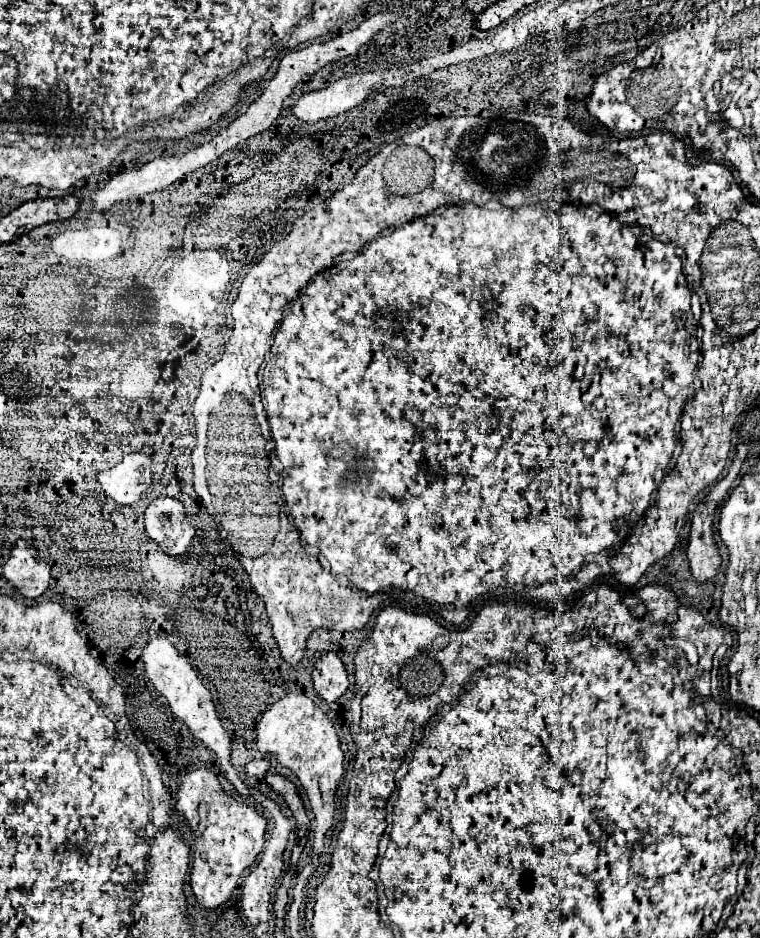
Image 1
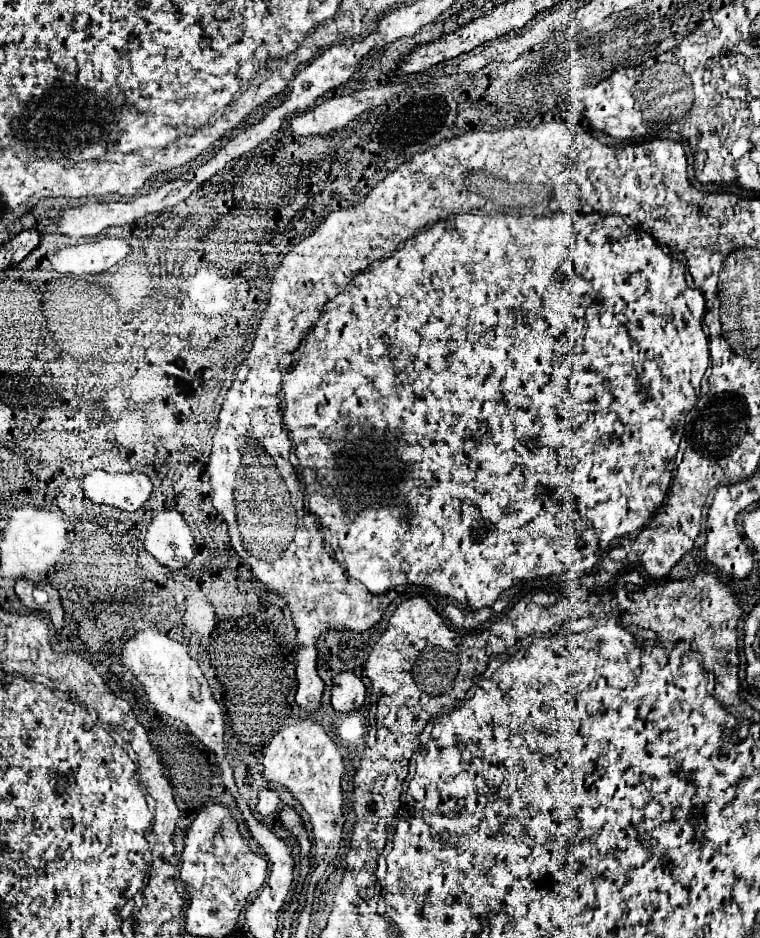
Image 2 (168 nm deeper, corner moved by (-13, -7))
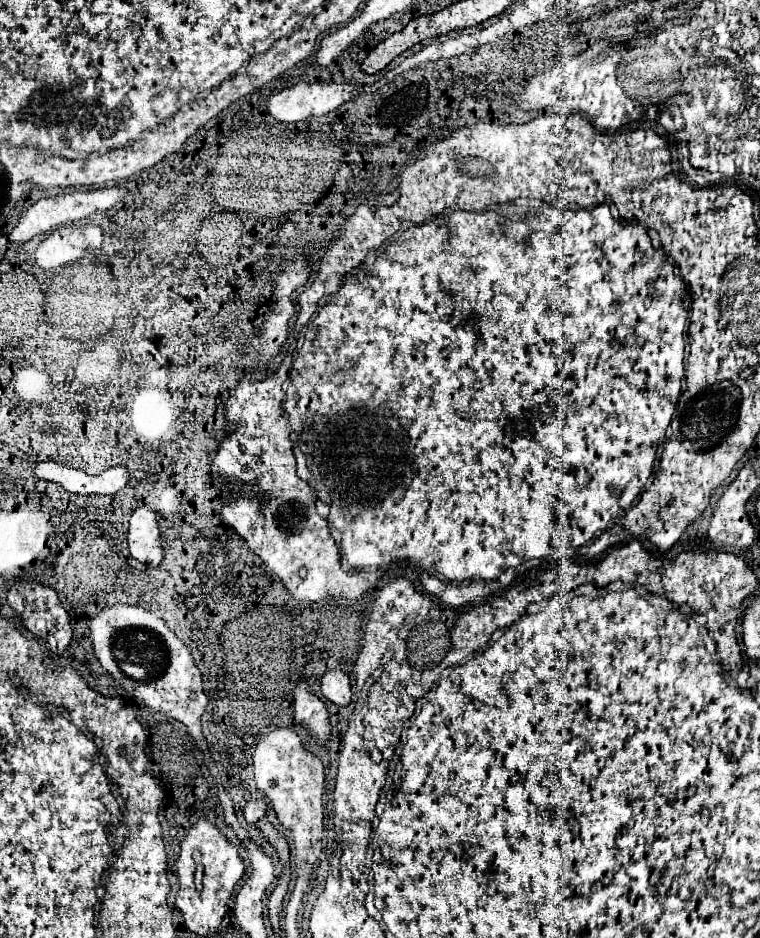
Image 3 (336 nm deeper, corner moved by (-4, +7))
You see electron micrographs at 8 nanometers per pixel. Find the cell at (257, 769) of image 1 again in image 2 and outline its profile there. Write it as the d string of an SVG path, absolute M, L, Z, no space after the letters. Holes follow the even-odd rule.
M266 788L266 790L260 792L260 800L258 800L258 806L256 806L256 808L258 808L258 814L260 814L262 818L266 818L266 816L278 812L278 804L280 804L278 794L276 794L274 790Z

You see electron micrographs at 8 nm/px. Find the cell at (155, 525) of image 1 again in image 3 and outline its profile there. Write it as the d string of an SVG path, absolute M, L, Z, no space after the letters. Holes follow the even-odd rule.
M149 506L137 508L131 516L131 526L127 534L131 556L149 566L159 566L165 554L163 536L157 520L159 514Z

